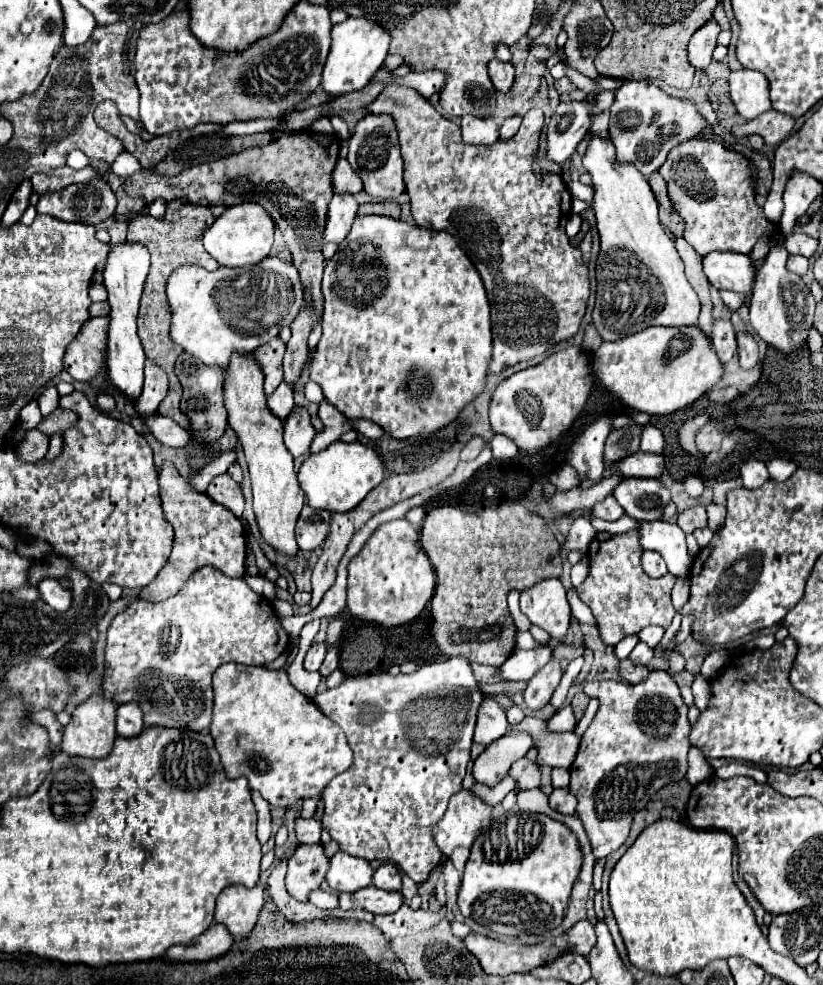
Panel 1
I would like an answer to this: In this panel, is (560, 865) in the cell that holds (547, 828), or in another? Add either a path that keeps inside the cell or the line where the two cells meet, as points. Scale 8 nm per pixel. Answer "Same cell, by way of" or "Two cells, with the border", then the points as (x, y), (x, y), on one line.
Same cell, by way of (562, 857)

